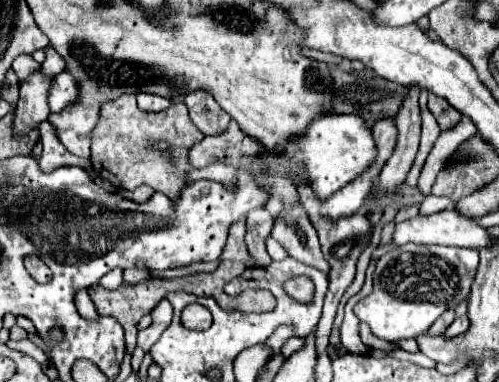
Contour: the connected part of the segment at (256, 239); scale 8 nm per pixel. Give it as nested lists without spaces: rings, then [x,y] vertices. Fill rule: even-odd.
[[[264,209],[248,213],[244,241],[246,241],[248,253],[254,259],[256,267],[268,267],[270,265],[270,261],[264,261],[264,239],[270,235],[272,223],[274,223],[272,215]]]

